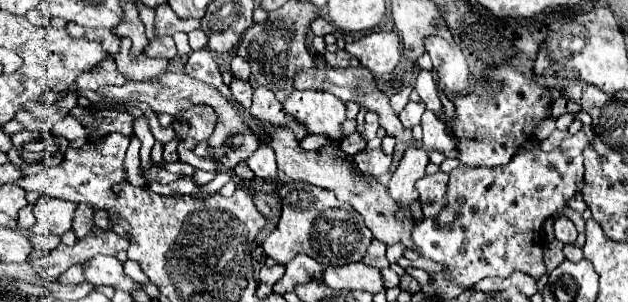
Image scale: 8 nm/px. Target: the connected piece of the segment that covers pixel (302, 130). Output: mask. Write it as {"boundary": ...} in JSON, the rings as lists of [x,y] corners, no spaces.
{"boundary":[[[257,87],[255,93],[253,93],[253,105],[249,107],[249,113],[263,121],[263,123],[269,123],[273,127],[287,127],[295,133],[295,137],[301,141],[305,135],[309,135],[307,127],[303,127],[303,123],[295,121],[295,117],[287,117],[287,113],[283,111],[281,103],[277,101],[277,97],[273,95],[271,89],[267,87]]]}

